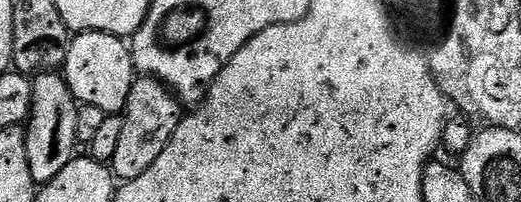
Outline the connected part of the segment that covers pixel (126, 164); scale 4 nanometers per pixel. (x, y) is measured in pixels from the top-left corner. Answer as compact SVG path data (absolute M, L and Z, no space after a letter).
M139 78L132 83L127 96L125 119L121 130L121 142L117 142L113 172L120 181L134 180L140 176L157 158L161 150L173 138L181 119L180 101L164 85L154 78Z

